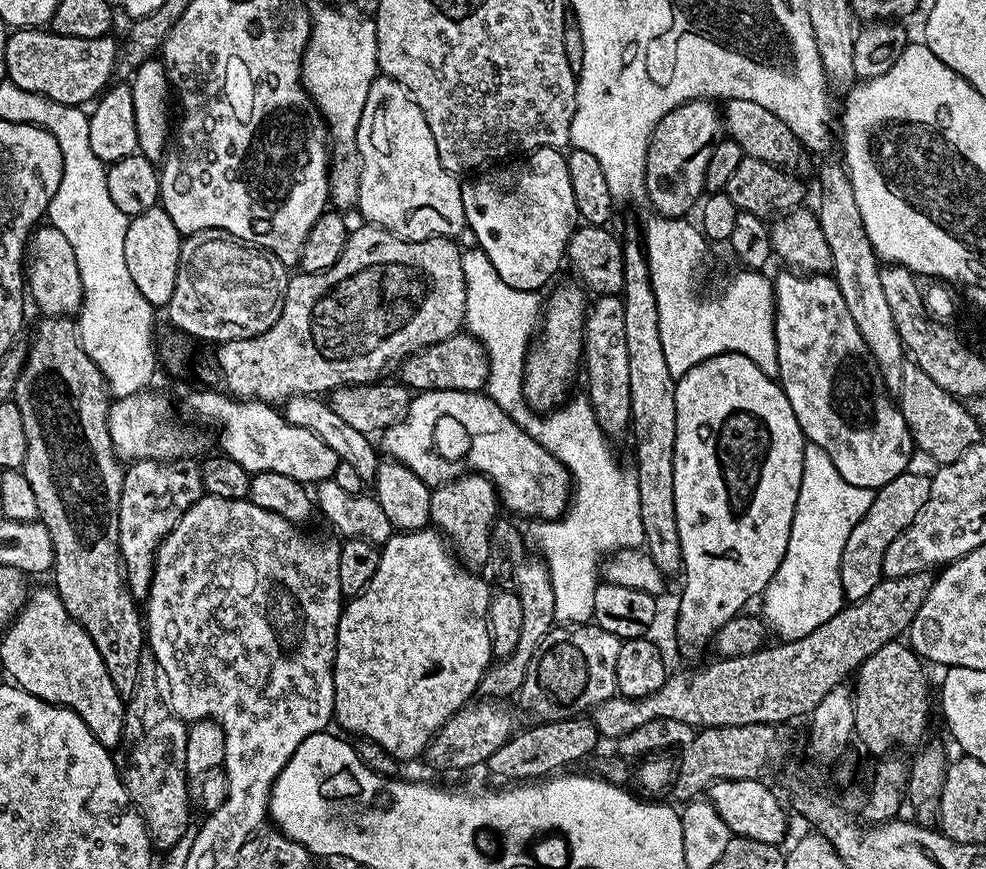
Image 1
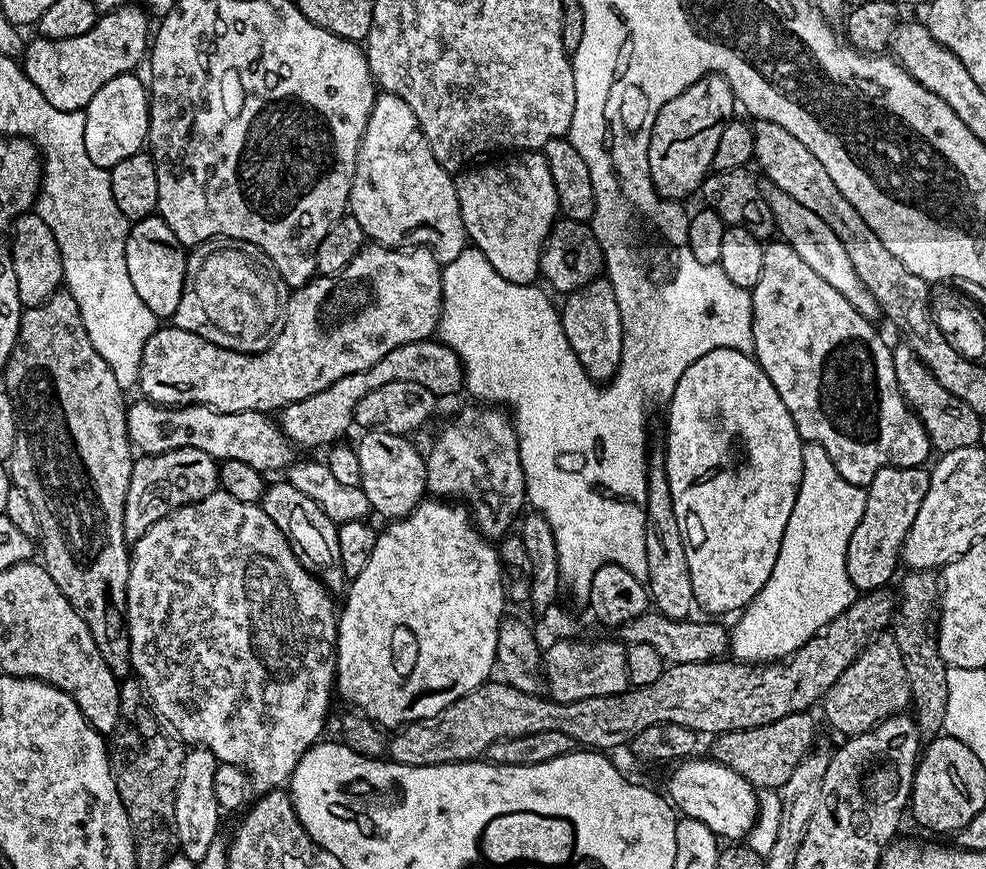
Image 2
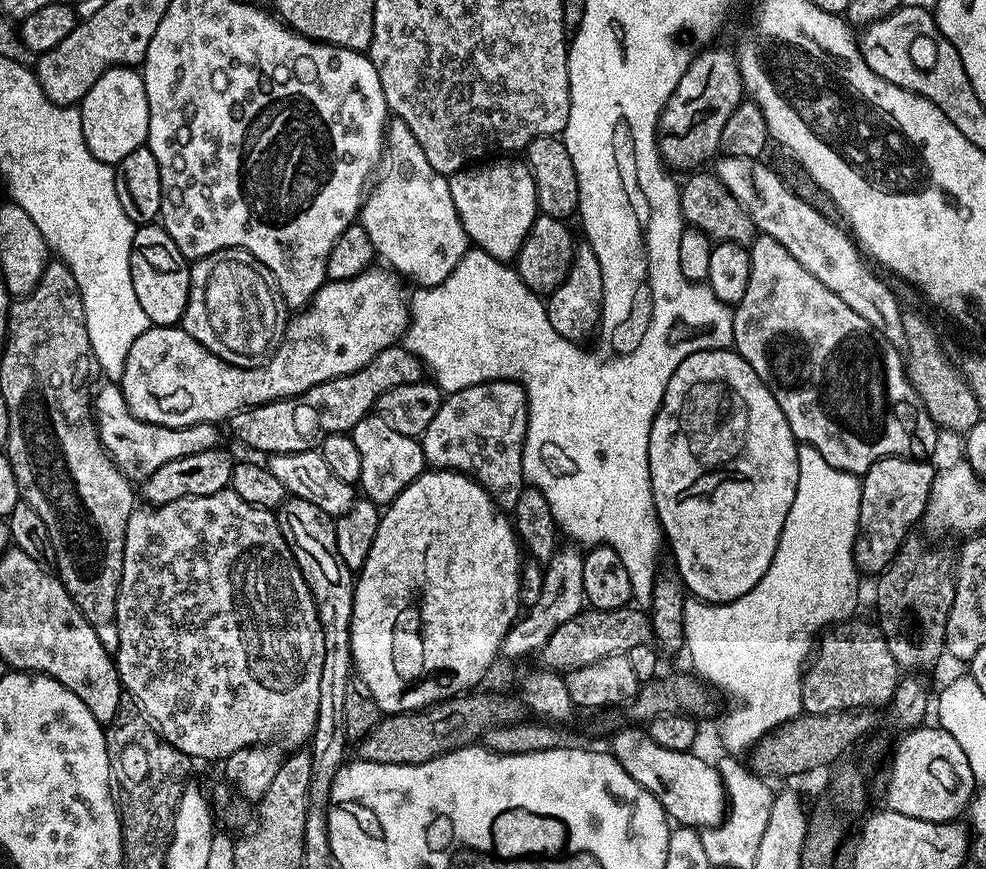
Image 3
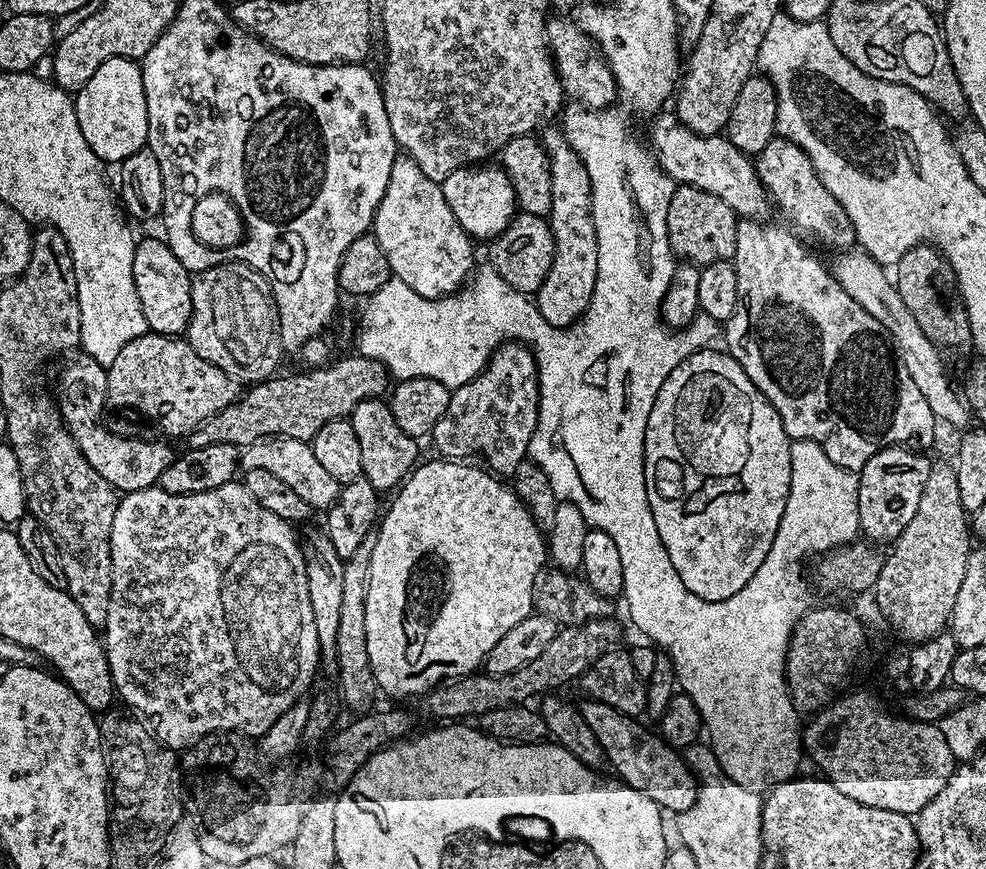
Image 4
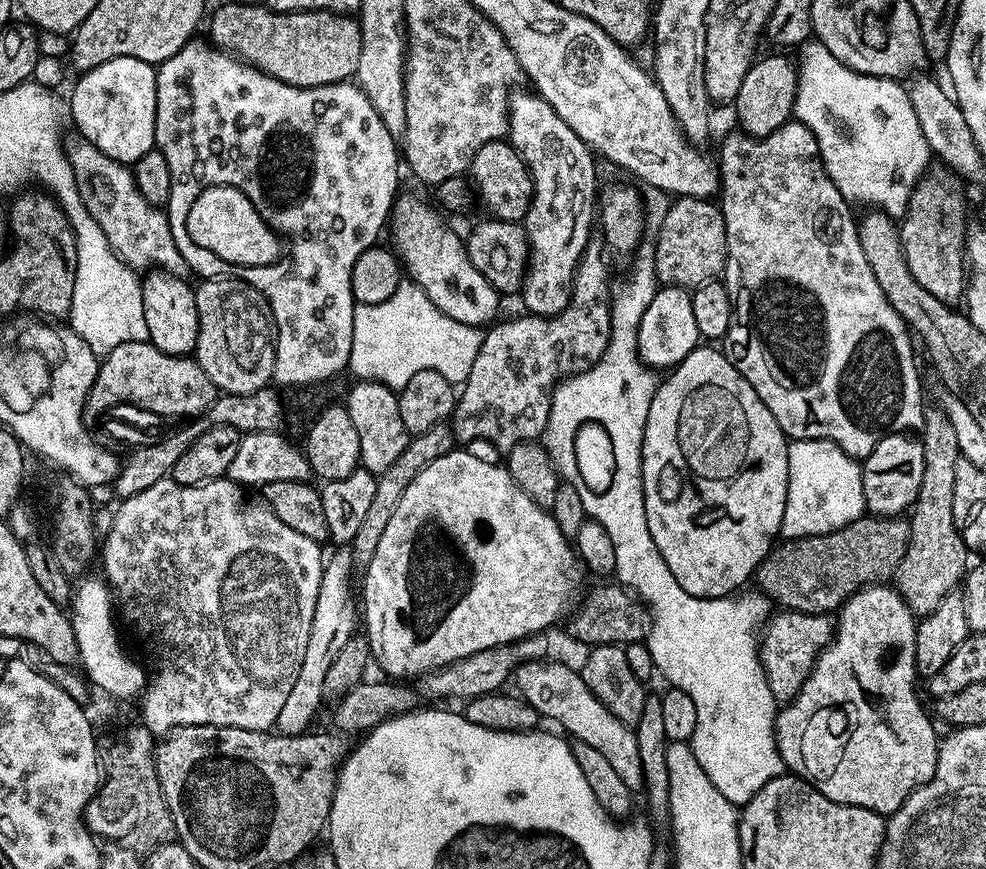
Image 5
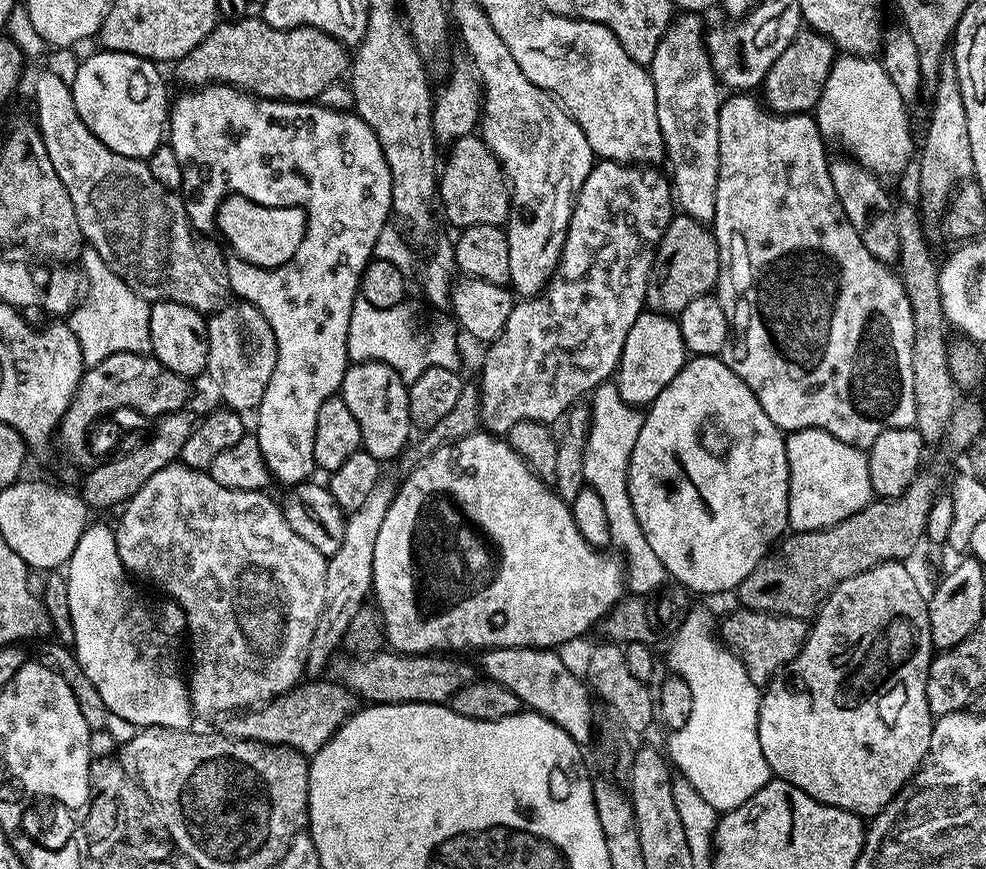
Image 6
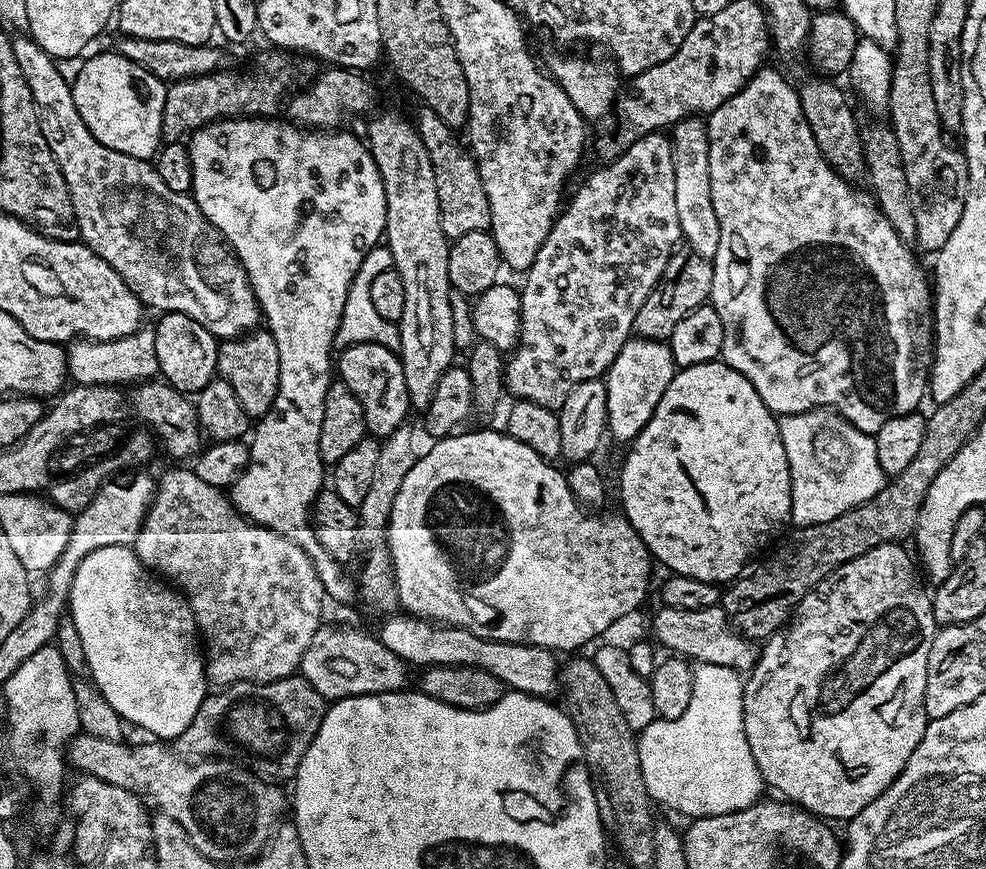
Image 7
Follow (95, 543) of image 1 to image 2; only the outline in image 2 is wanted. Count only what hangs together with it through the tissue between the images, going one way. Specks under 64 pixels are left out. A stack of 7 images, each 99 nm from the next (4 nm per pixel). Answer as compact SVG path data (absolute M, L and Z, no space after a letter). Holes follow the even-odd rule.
M57 290L45 304L21 311L18 338L2 376L3 391L12 399L16 415L16 441L6 467L14 487L30 498L30 506L38 514L38 540L44 543L42 563L66 602L86 622L102 662L110 666L110 674L127 677L132 672L126 619L130 542L124 536L124 507L126 490L130 490L134 445L128 439L125 389L118 386L118 378L114 378L114 370L110 370L102 354L94 350L78 302L67 290Z

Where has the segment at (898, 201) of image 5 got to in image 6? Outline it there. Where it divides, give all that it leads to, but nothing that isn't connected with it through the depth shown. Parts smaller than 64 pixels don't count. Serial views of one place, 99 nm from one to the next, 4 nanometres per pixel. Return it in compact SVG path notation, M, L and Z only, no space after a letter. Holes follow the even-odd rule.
M840 54L828 71L826 86L814 109L820 135L837 140L847 155L875 176L896 176L914 160L912 128L908 125L906 101L898 94L898 86L890 82L883 63L872 56Z

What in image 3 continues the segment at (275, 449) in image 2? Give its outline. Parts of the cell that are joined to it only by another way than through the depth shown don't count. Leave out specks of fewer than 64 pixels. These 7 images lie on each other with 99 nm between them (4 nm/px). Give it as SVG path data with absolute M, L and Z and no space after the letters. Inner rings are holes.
M104 382L100 393L97 396L95 393L94 419L104 451L116 464L120 473L133 482L143 482L146 478L150 478L150 474L154 474L154 470L166 466L166 462L174 462L174 458L202 454L221 443L219 427L216 424L195 424L181 428L158 426L157 424L141 426L132 417L132 412L126 406L124 395L120 393L119 387L112 382Z

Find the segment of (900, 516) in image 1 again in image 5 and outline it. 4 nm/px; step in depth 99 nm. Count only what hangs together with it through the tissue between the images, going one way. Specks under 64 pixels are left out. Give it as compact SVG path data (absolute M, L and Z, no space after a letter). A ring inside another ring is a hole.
M893 434L884 436L874 446L869 456L862 460L862 490L864 507L874 516L900 516L907 513L918 498L918 486L922 486L922 466L924 465L924 445L912 434Z

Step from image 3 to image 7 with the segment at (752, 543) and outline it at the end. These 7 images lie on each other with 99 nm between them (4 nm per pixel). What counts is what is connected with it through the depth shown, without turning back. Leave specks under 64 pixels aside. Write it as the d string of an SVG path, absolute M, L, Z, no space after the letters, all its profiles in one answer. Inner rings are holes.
M717 358L710 362L702 362L698 366L679 369L662 394L653 416L628 449L628 457L620 468L620 504L624 507L621 508L622 514L642 538L653 561L657 565L665 564L669 573L686 578L702 578L702 582L710 582L717 586L727 585L749 567L748 559L763 544L770 543L784 527L789 527L792 518L792 479L777 417L768 409L766 402L758 398L758 390L754 390L754 386L750 386L750 382L742 374L738 374L738 370L724 363L723 359Z

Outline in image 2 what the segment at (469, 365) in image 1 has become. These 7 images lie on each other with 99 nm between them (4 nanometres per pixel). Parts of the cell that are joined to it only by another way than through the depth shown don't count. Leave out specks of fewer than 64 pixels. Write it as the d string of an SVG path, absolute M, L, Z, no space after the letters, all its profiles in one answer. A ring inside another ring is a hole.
M415 340L409 344L398 346L386 354L386 358L378 358L374 366L364 372L346 374L346 378L338 378L326 390L318 390L318 394L310 394L310 398L296 400L279 409L278 423L281 432L293 445L304 448L320 448L331 446L341 439L340 436L348 427L353 427L356 419L356 404L370 390L378 390L378 386L386 386L386 382L415 382L430 390L438 398L444 398L463 389L464 371L460 359L449 347L439 340Z

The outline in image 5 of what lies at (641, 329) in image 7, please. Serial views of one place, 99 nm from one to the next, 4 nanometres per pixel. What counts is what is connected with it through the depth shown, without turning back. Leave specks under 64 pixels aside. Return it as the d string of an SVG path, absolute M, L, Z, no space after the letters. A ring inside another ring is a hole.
M677 196L669 203L666 218L655 229L656 279L661 285L694 289L707 280L715 280L728 261L726 222L719 203L702 196Z

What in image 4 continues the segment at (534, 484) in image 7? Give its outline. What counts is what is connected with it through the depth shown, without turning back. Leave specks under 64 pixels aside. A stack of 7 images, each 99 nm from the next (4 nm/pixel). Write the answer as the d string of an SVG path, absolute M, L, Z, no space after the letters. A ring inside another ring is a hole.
M435 458L429 464L421 463L412 469L407 480L400 485L392 505L387 505L378 524L376 541L374 542L374 558L370 558L370 578L366 590L366 654L370 656L370 670L376 680L376 687L388 696L413 696L419 698L437 684L457 679L461 676L473 675L483 665L484 660L494 650L494 645L504 635L518 626L518 622L533 615L531 591L534 574L548 560L548 545L545 533L530 518L526 506L507 483L501 482L491 471L483 467L475 468L475 463Z

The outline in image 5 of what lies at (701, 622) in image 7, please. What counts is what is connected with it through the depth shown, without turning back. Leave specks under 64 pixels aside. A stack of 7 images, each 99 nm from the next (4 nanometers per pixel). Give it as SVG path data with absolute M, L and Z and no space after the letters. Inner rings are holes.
M780 610L763 625L762 639L758 644L760 664L766 674L766 682L777 701L793 700L802 690L806 678L821 652L834 635L834 620L831 615L819 612L789 612Z

